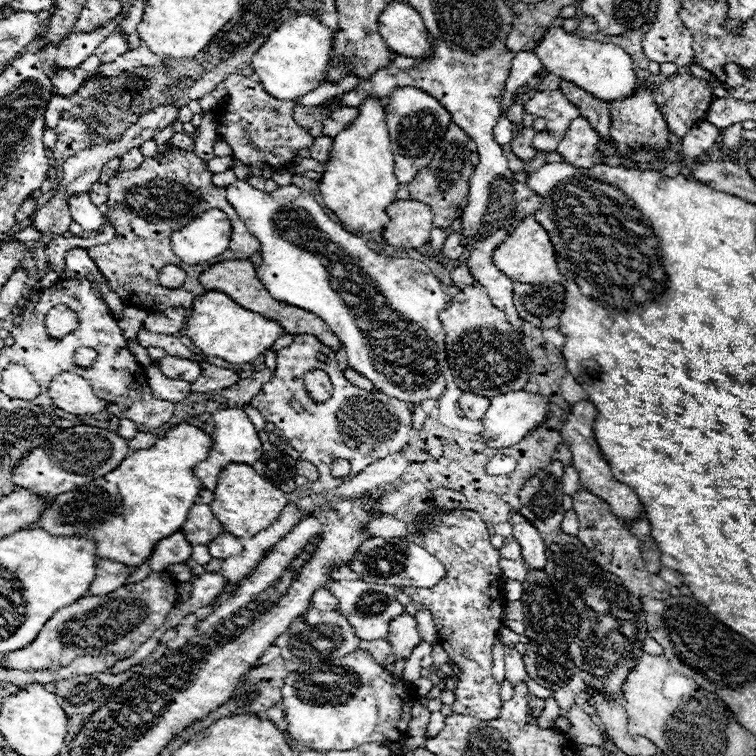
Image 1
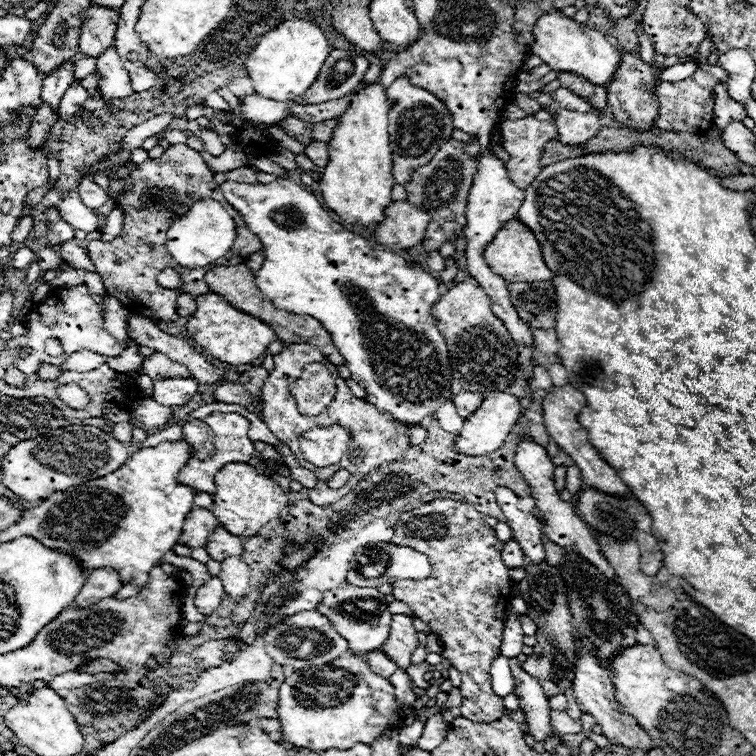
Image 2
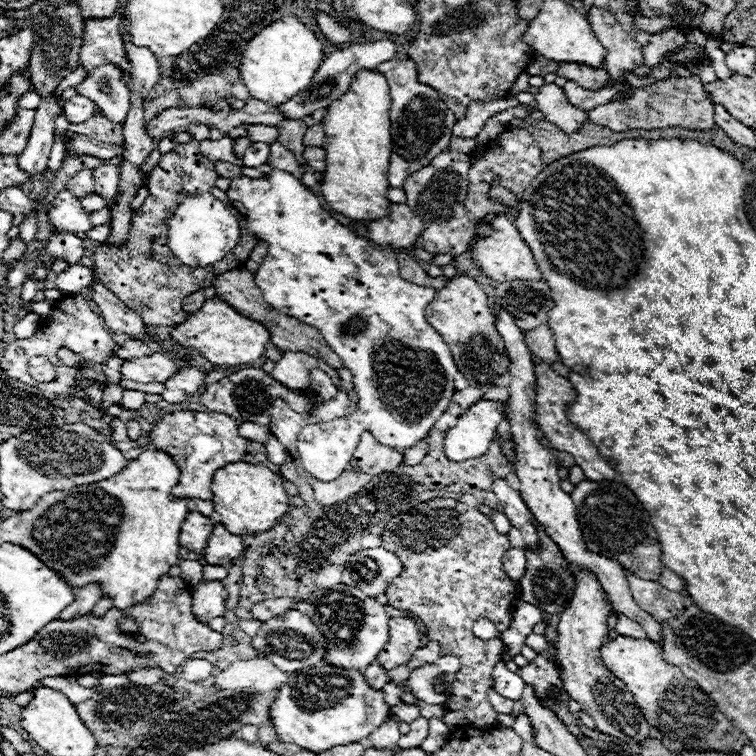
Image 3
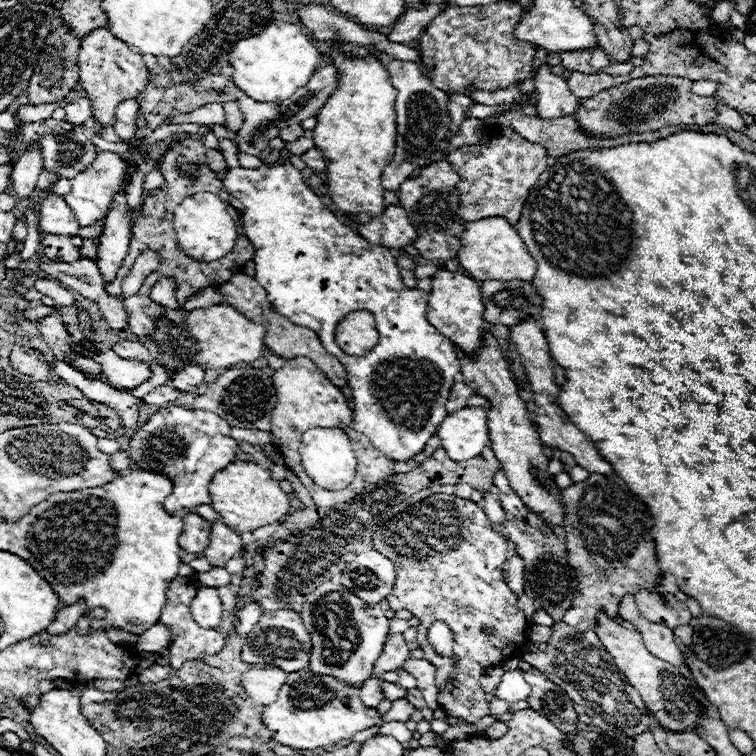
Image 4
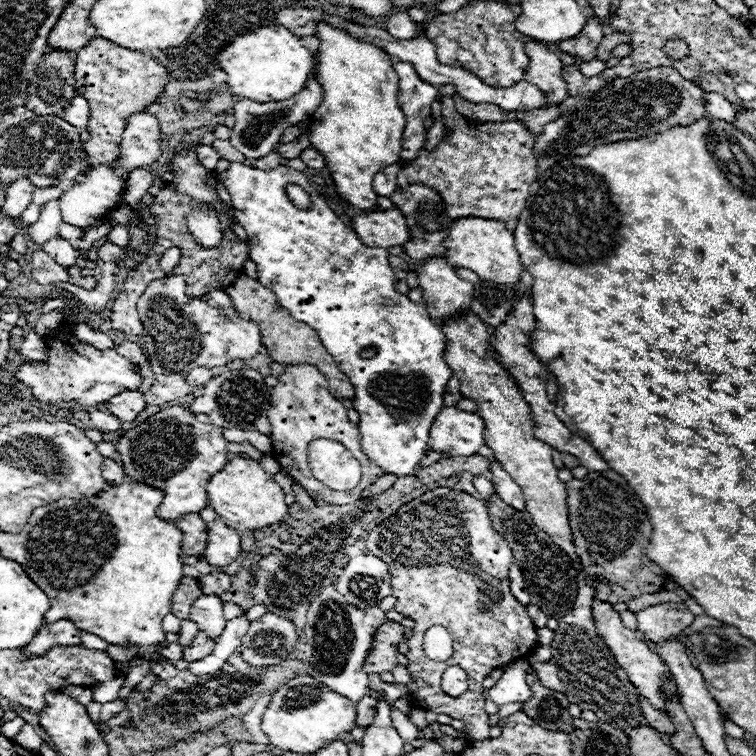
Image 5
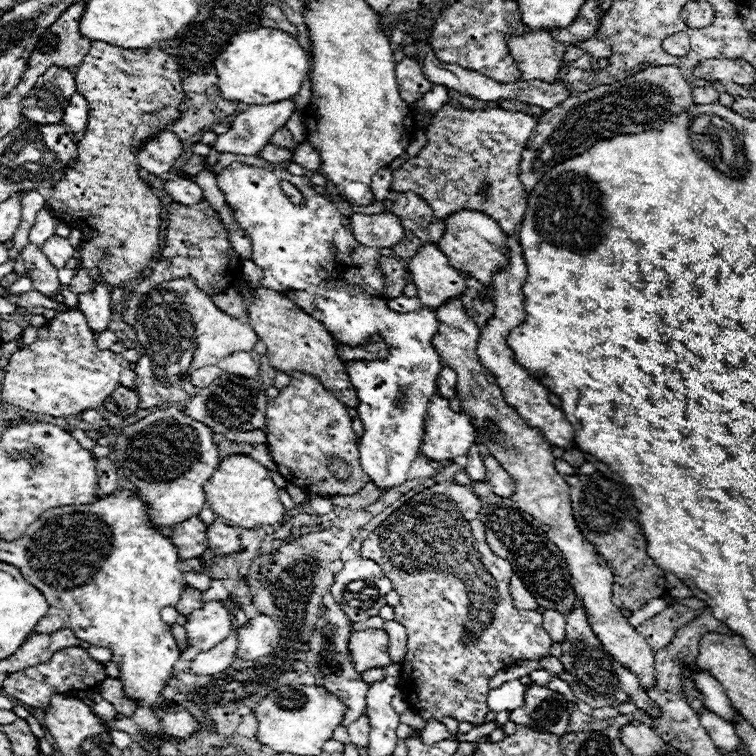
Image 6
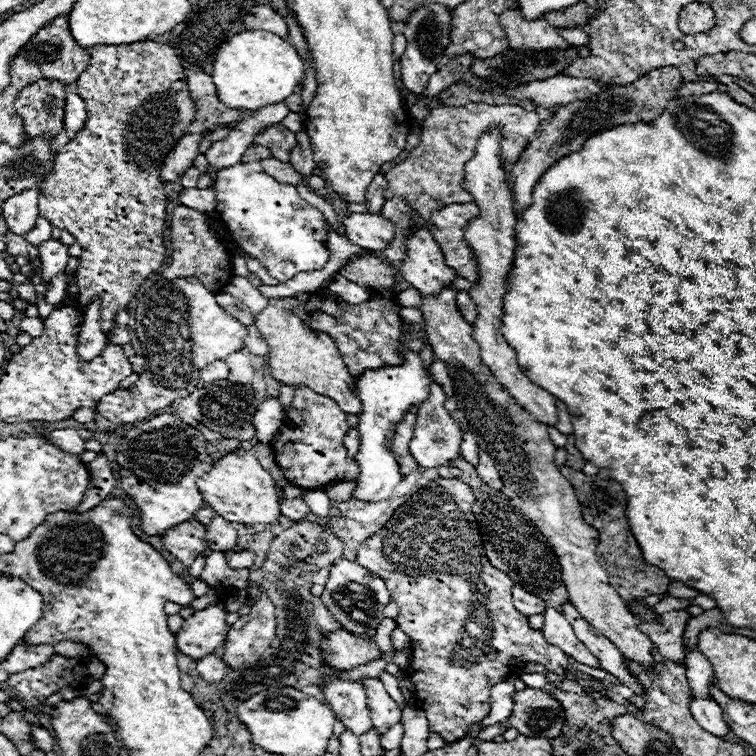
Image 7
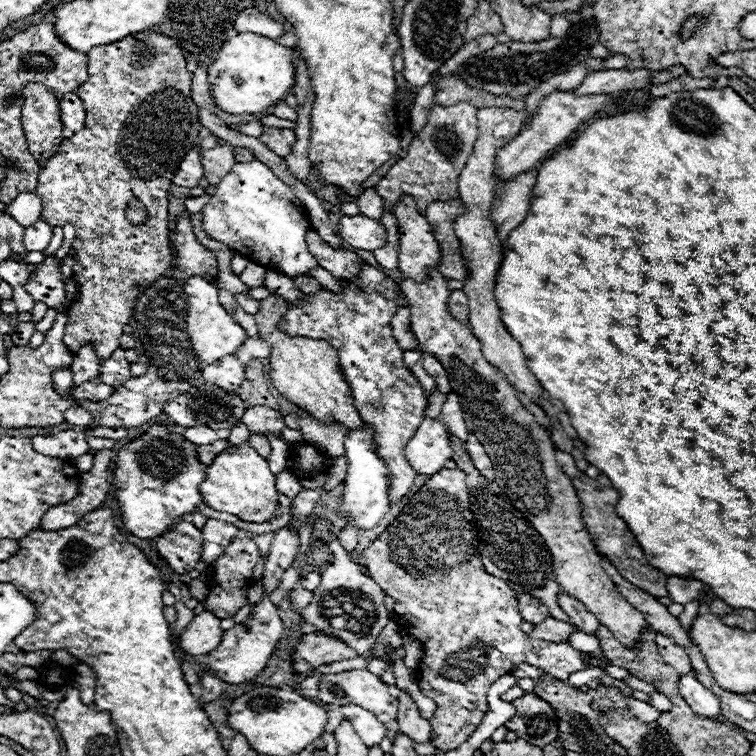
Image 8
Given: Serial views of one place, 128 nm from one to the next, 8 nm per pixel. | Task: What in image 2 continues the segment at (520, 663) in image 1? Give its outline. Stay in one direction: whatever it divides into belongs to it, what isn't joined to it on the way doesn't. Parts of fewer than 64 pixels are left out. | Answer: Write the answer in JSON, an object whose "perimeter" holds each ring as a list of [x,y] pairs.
{"perimeter":[[[518,658],[509,659],[510,670],[514,670],[514,694],[520,700],[520,708],[528,718],[528,728],[538,742],[544,742],[550,734],[550,708],[540,684],[522,670]]]}

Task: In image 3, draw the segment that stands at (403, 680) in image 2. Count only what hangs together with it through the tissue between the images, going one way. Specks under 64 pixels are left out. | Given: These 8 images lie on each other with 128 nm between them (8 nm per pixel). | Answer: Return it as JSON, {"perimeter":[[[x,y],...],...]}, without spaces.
{"perimeter":[[[388,682],[384,688],[384,700],[386,700],[386,704],[390,704],[390,706],[394,706],[394,704],[400,704],[402,700],[400,700],[400,694],[404,692],[404,686],[402,684],[398,684],[398,682]]]}

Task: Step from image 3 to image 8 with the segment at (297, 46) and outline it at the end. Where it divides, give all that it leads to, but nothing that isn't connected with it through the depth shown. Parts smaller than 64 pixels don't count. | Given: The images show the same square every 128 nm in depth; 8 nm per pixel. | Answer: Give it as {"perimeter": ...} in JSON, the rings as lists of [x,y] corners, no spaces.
{"perimeter":[[[242,32],[228,38],[208,68],[208,84],[214,104],[228,114],[260,114],[284,100],[294,86],[294,50],[260,34]]]}

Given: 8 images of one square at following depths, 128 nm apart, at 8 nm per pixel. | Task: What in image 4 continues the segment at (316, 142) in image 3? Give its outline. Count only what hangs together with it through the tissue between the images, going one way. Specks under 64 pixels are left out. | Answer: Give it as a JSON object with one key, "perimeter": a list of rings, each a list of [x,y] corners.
{"perimeter":[[[306,130],[304,132],[304,136],[302,138],[298,138],[296,142],[290,142],[290,144],[286,144],[286,150],[288,152],[292,152],[292,154],[304,154],[306,150],[310,150],[310,148],[314,148],[314,134],[312,134],[312,130]]]}

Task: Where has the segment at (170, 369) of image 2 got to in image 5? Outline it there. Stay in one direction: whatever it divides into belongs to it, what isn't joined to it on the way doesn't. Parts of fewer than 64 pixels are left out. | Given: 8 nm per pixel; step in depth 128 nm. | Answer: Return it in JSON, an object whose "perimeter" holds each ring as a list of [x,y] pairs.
{"perimeter":[[[64,324],[66,328],[62,328],[62,332],[54,338],[48,338],[46,340],[46,348],[48,348],[48,354],[50,354],[50,364],[44,366],[42,362],[26,362],[18,368],[18,374],[16,378],[24,384],[28,384],[32,388],[32,394],[42,400],[42,402],[60,402],[60,400],[76,400],[80,402],[82,406],[94,406],[94,404],[102,404],[106,402],[108,398],[124,392],[124,390],[138,390],[138,386],[142,384],[142,374],[134,370],[134,364],[120,356],[116,350],[96,350],[94,346],[90,344],[82,344],[74,332],[72,332],[72,326]]]}

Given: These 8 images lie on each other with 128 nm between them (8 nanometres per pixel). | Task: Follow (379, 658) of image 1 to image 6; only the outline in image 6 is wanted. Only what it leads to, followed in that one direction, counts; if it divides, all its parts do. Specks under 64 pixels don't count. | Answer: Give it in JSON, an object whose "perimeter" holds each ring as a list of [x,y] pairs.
{"perimeter":[[[364,714],[362,718],[358,718],[358,722],[352,722],[350,726],[346,726],[352,742],[356,746],[368,746],[368,732],[370,732],[370,724],[368,724],[368,716]]]}

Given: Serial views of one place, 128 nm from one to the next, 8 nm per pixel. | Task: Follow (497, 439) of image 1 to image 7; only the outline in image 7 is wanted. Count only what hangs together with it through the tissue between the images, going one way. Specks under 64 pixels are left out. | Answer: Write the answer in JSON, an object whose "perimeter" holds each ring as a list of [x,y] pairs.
{"perimeter":[[[432,382],[430,384],[430,398],[418,408],[416,414],[416,426],[414,426],[414,438],[410,442],[410,454],[414,456],[416,464],[422,468],[436,468],[450,460],[456,460],[460,456],[460,444],[462,444],[462,430],[460,424],[450,416],[450,412],[444,408],[446,394],[442,388]]]}

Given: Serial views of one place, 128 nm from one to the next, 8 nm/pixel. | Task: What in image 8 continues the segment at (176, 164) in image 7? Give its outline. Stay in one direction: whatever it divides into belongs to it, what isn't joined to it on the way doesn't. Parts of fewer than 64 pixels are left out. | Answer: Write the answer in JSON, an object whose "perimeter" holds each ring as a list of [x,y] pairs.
{"perimeter":[[[192,146],[186,156],[182,158],[178,170],[176,170],[176,176],[174,176],[174,184],[176,186],[188,186],[188,188],[194,188],[198,186],[200,178],[202,178],[202,162],[200,162],[200,148],[198,146]]]}

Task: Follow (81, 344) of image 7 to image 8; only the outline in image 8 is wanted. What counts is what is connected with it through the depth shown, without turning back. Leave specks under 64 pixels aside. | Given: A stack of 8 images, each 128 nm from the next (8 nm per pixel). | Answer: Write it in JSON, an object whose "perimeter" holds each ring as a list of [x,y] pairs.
{"perimeter":[[[86,344],[82,346],[72,362],[72,372],[74,372],[74,384],[82,384],[94,376],[98,376],[98,368],[100,368],[100,358],[96,356],[94,344]]]}

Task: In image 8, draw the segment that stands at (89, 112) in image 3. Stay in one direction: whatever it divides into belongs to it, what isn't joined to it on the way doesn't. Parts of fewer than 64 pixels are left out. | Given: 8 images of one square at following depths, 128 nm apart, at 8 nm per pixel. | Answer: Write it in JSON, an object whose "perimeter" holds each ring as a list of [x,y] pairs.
{"perimeter":[[[64,94],[60,98],[60,118],[62,118],[62,124],[72,132],[78,132],[84,128],[86,110],[82,100],[76,94]]]}

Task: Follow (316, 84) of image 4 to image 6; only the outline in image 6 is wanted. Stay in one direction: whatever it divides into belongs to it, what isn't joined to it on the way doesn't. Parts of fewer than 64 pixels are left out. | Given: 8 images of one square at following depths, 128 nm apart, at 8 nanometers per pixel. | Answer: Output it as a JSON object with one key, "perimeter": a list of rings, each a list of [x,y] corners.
{"perimeter":[[[292,100],[274,102],[274,106],[248,106],[236,114],[232,128],[218,136],[214,148],[218,152],[258,156],[258,152],[270,142],[272,134],[286,126],[294,112],[296,104]]]}

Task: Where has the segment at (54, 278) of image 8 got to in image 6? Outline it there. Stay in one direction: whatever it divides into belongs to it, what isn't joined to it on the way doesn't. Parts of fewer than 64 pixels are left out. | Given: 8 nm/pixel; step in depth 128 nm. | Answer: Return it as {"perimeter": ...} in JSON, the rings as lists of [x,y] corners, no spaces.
{"perimeter":[[[54,236],[50,238],[50,242],[42,244],[42,252],[48,256],[48,260],[52,262],[52,266],[56,268],[64,268],[66,262],[72,258],[74,254],[74,246],[70,244],[68,238],[62,236]]]}

